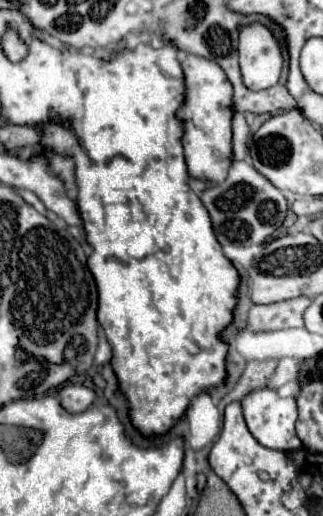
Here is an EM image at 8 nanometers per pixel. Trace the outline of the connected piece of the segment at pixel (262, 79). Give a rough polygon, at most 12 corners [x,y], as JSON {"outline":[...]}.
{"outline":[[241,28],[243,84],[277,84],[283,56],[271,30]]}

